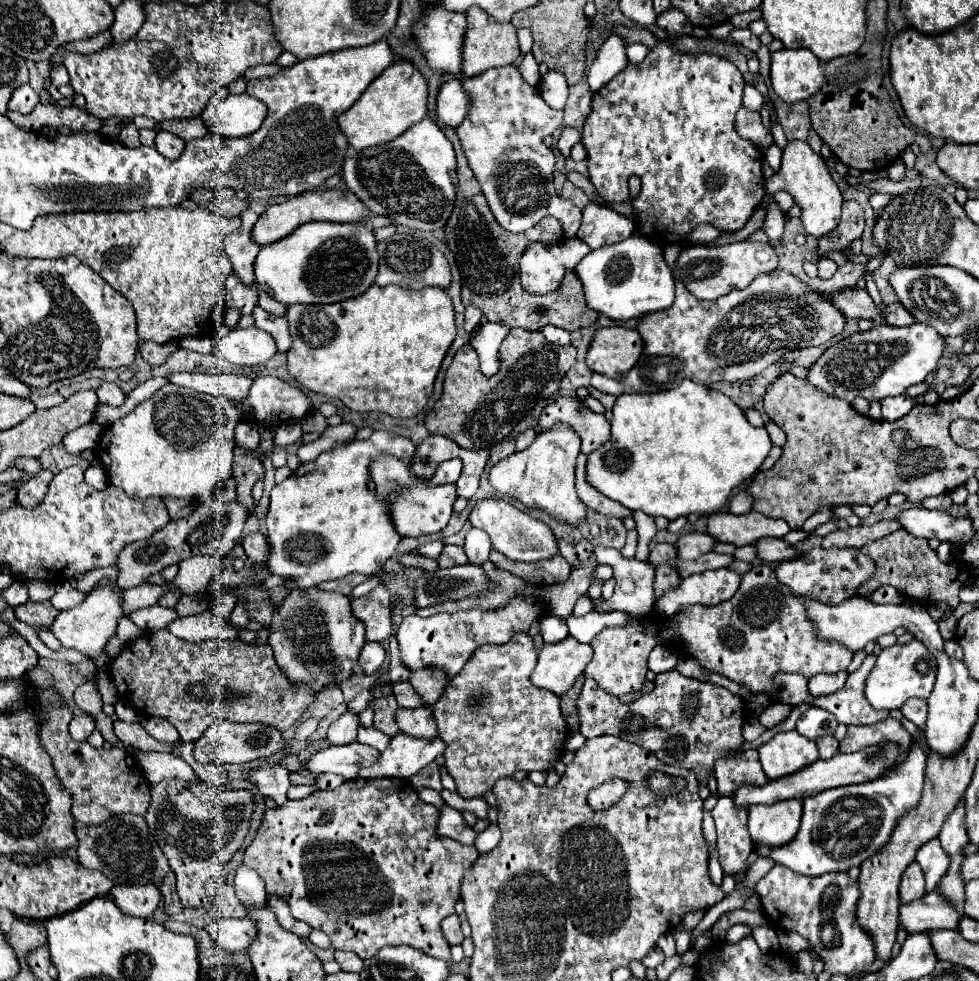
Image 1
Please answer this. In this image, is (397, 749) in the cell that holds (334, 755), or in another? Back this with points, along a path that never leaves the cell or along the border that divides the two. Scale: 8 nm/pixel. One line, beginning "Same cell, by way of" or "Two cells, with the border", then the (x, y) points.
Two cells, with the border (357, 777), (359, 769), (375, 764), (375, 761), (378, 761), (378, 758), (380, 757), (381, 753)

